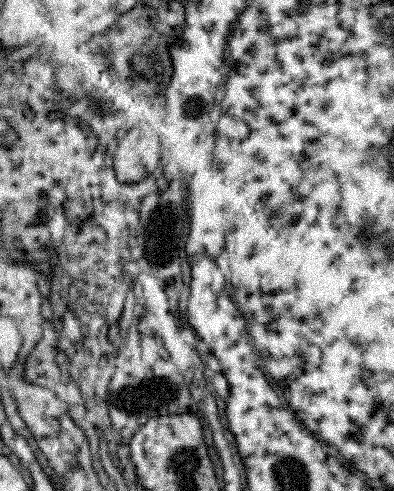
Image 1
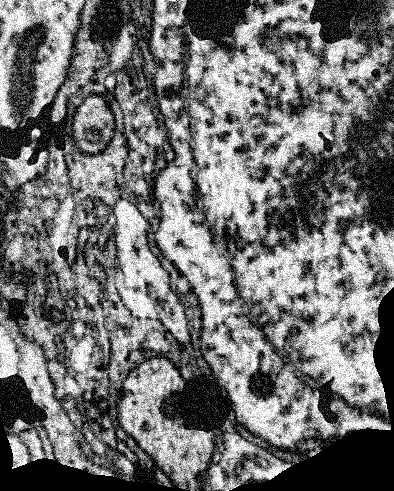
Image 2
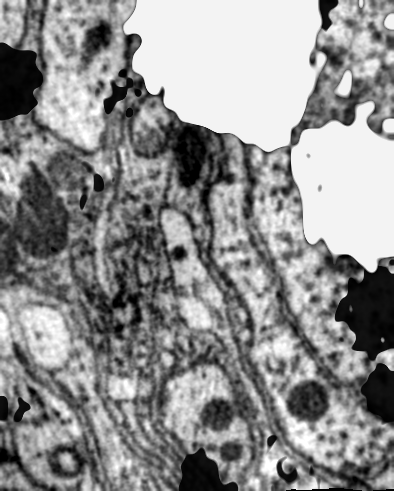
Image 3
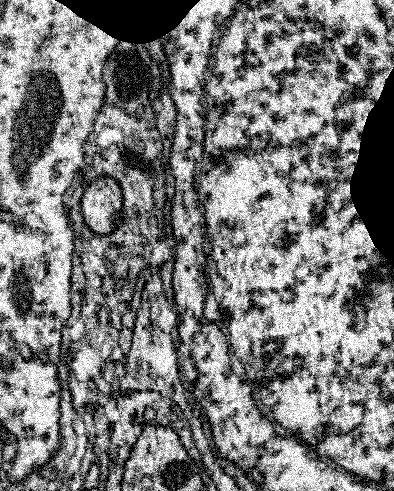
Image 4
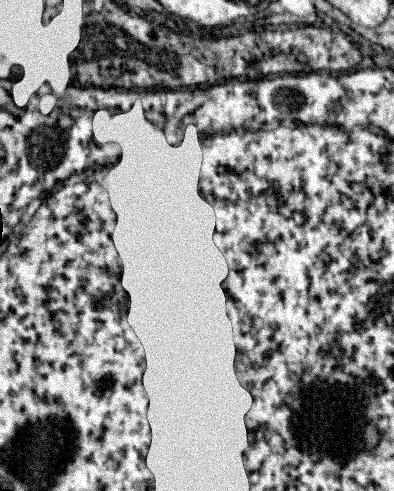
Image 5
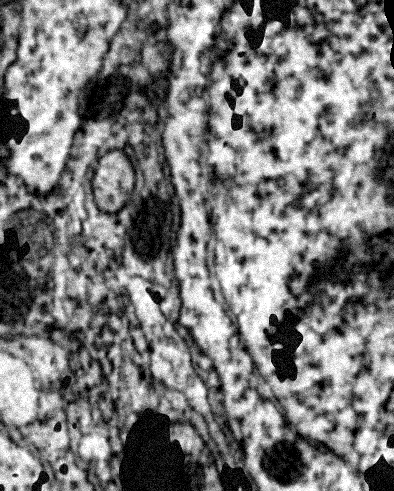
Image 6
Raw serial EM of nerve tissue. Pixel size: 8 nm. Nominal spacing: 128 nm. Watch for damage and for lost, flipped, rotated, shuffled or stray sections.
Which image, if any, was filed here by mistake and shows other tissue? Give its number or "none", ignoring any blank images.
5

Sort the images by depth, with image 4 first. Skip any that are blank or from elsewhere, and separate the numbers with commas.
4, 2, 3, 6, 1

